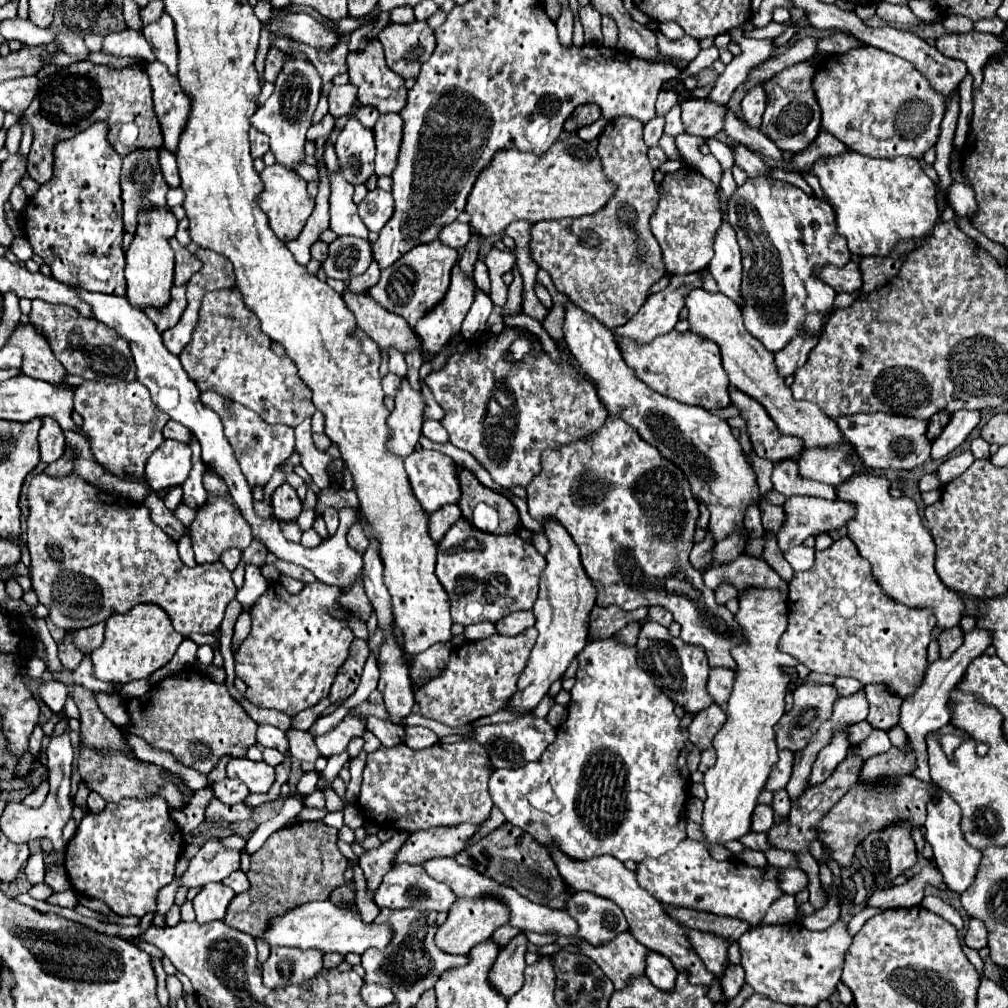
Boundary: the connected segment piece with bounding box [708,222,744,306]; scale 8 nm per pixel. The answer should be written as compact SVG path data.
M722 222L716 240L714 240L714 258L708 266L710 274L720 286L720 292L734 300L738 306L744 304L740 298L740 282L742 282L742 262L740 262L740 246L736 242L736 234L728 222Z

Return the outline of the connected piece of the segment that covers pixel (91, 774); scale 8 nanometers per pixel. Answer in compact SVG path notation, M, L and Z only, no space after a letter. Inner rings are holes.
M76 684L72 696L80 710L80 726L82 726L84 746L80 748L78 772L80 772L80 780L86 784L86 788L90 792L100 794L106 802L120 802L124 796L146 798L150 794L160 794L168 800L168 806L182 810L184 804L182 804L182 796L178 792L178 784L182 784L182 780L170 772L164 772L164 768L160 768L156 764L136 760L132 750L126 746L120 730L108 718L104 718L104 714L100 712L94 692ZM94 748L104 748L108 752L108 756L98 756L94 752Z

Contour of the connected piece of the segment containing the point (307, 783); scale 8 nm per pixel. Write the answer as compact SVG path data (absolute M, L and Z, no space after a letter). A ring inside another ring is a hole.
M306 772L302 778L300 778L300 782L298 782L298 786L296 786L296 790L300 792L300 794L312 794L314 790L316 790L316 782L318 782L318 774L316 772Z

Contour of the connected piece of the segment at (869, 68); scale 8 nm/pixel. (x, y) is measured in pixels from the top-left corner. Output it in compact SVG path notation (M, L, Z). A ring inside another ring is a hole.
M860 46L844 56L832 56L828 64L816 72L814 92L822 108L822 128L844 142L848 150L874 158L922 158L938 142L946 98L940 98L910 62L894 54ZM904 104L906 136L896 130L896 114Z

